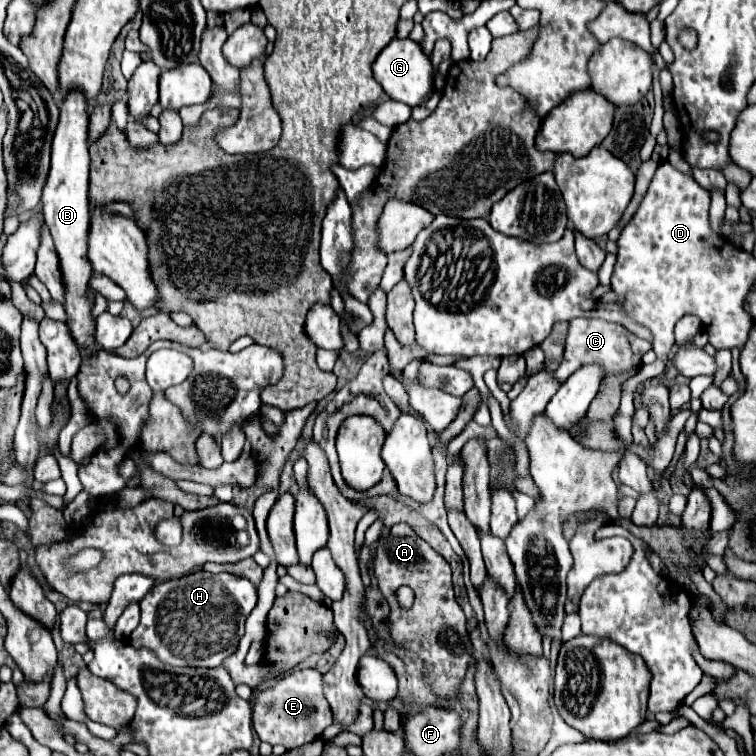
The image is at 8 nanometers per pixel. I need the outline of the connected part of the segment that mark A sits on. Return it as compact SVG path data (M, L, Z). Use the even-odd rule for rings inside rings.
M396 524L374 548L374 576L390 604L392 640L424 660L424 680L440 698L452 698L460 688L472 662L472 642L466 632L466 616L454 598L450 564L426 544L408 524ZM410 586L416 594L414 606L402 610L394 598L396 588Z

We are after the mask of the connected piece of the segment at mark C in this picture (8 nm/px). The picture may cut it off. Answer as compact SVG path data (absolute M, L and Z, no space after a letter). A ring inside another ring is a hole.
M572 318L568 322L568 336L566 336L566 352L560 368L554 372L554 376L564 382L572 372L576 372L582 364L588 362L600 362L604 366L604 372L622 372L630 370L634 366L642 364L642 354L648 352L652 346L650 342L640 340L630 330L626 330L622 324L598 320L598 318Z

